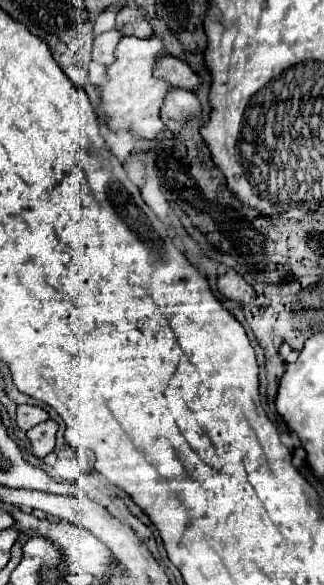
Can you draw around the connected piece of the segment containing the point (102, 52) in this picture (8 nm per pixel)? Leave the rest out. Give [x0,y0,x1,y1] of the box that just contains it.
[91,30,121,64]

